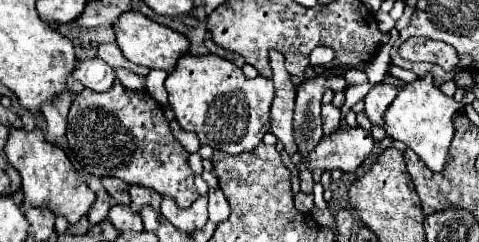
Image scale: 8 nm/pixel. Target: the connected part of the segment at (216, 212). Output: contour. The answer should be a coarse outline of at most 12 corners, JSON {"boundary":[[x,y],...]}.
{"boundary":[[209,189],[209,221],[229,219],[229,203],[221,189]]}

